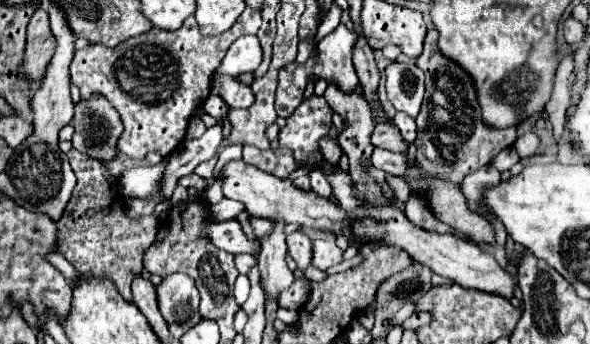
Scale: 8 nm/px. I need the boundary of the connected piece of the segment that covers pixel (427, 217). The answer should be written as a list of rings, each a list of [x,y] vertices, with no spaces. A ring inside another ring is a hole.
[[[413,193],[407,201],[407,209],[405,209],[405,215],[407,219],[425,229],[425,231],[431,231],[431,233],[455,233],[453,229],[449,229],[449,225],[437,221],[433,215],[431,215],[431,209],[425,205],[425,201],[421,201],[421,197],[417,193]]]

